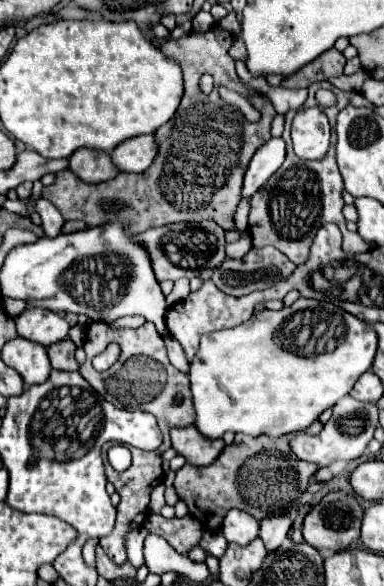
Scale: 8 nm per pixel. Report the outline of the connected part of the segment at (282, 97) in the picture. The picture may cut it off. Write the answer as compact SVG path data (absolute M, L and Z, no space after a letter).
M235 60L235 70L239 74L239 78L243 78L249 86L253 86L255 90L263 92L277 114L287 114L289 110L295 110L295 108L301 108L303 102L307 100L307 90L287 90L287 88L271 88L265 78L253 78L249 74L249 70L245 68L245 62L243 60Z

